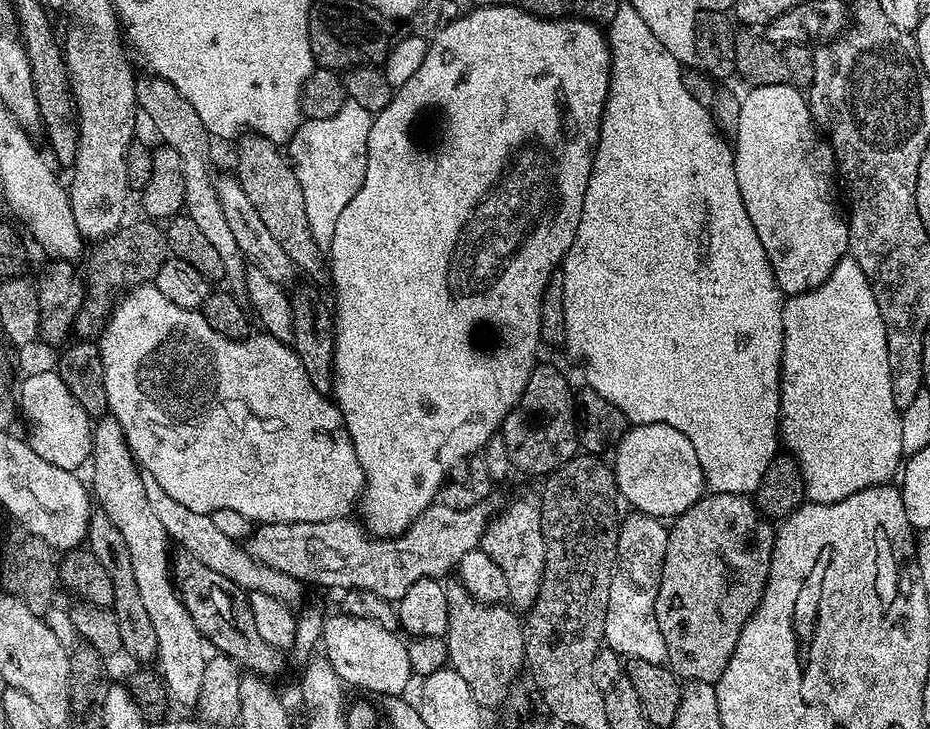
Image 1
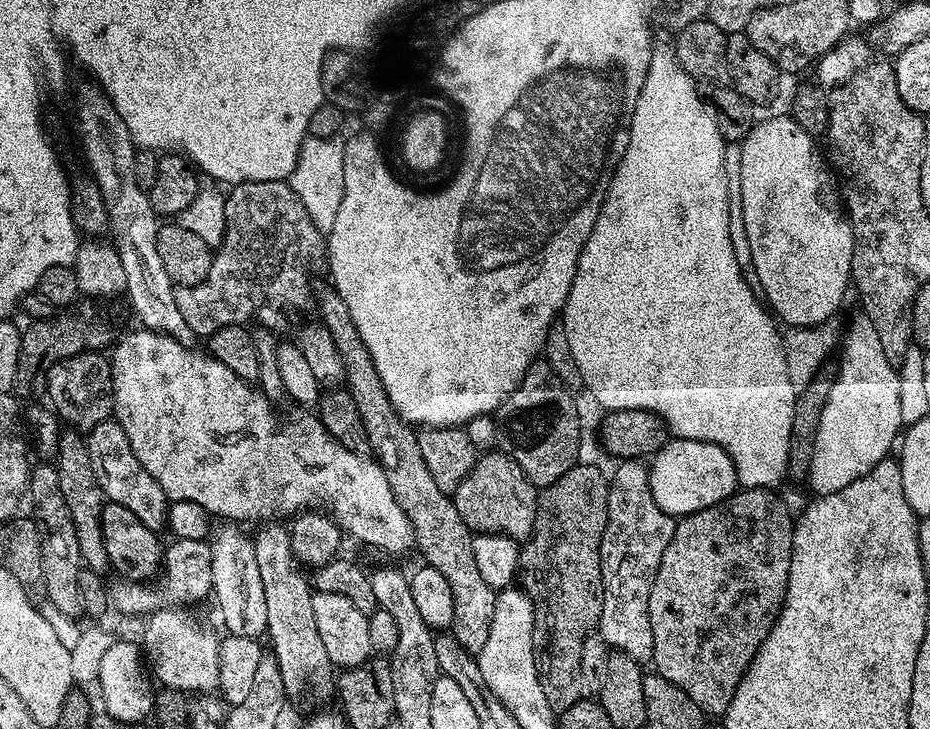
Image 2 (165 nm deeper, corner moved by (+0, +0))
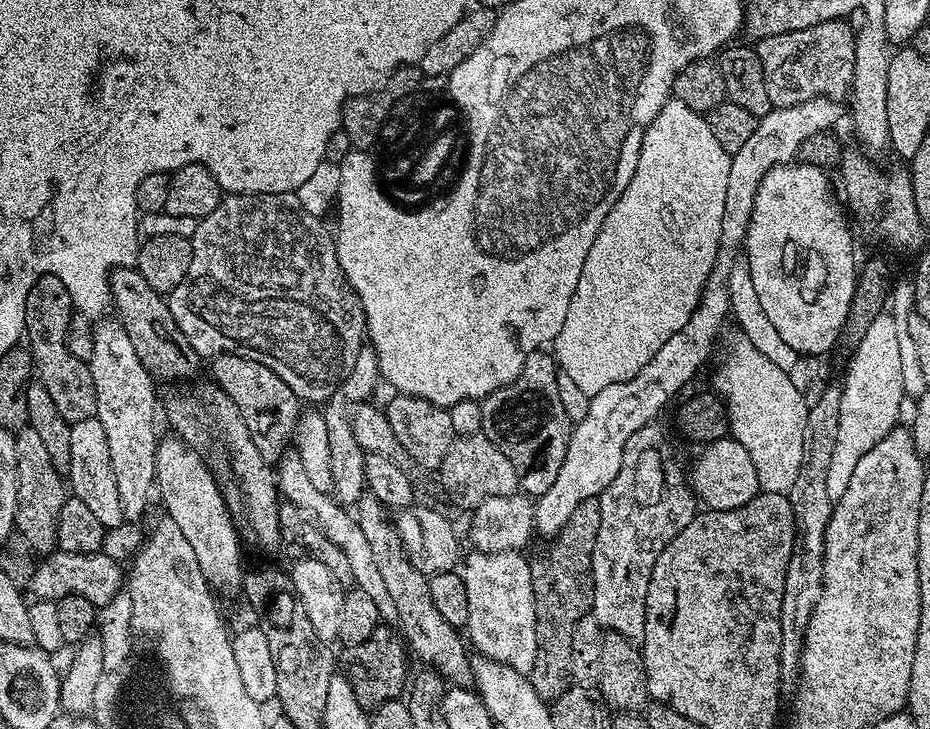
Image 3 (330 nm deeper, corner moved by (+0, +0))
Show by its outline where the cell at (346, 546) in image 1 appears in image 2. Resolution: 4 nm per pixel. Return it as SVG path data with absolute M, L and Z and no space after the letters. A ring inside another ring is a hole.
M176 540L164 548L162 571L157 582L141 582L127 578L111 581L108 598L113 609L128 616L151 614L165 606L176 606L179 600L200 600L212 587L212 549L204 540ZM164 572L164 573L163 573ZM144 612L144 613L143 613Z

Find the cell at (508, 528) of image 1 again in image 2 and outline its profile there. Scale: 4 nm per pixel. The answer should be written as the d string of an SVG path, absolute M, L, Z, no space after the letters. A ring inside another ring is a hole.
M499 450L477 455L476 465L470 470L470 474L466 474L466 478L462 478L456 491L451 493L458 514L462 514L462 522L466 522L466 526L472 529L473 533L501 532L503 536L508 536L517 542L527 540L528 535L532 533L536 517L537 495L538 489L532 485L530 478L526 478L522 466L518 466L514 458L510 458L505 452Z

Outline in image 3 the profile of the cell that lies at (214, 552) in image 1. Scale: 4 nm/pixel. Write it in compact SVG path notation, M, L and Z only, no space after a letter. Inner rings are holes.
M90 419L72 425L70 430L70 466L66 473L71 495L82 498L86 507L98 518L98 522L106 530L123 524L125 521L122 502L118 498L118 486L114 482L114 474L110 466L110 446L106 446L106 430L102 430L102 422Z

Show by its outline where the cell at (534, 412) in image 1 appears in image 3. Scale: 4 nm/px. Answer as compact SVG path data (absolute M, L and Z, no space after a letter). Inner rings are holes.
M537 350L530 353L518 378L510 382L505 388L494 390L480 401L482 406L482 426L480 432L510 458L514 470L520 479L519 491L529 498L546 494L550 486L558 479L558 470L562 467L562 458L566 458L568 443L572 437L574 422L566 416L565 407L558 398L558 365L556 357L551 351Z

